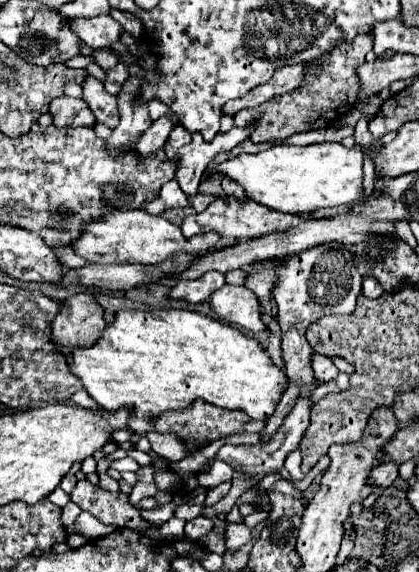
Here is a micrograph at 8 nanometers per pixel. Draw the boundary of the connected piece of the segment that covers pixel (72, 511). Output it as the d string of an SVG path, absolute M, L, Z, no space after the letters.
M70 501L65 507L62 508L61 521L63 526L67 527L73 524L81 512L82 510L79 506Z

